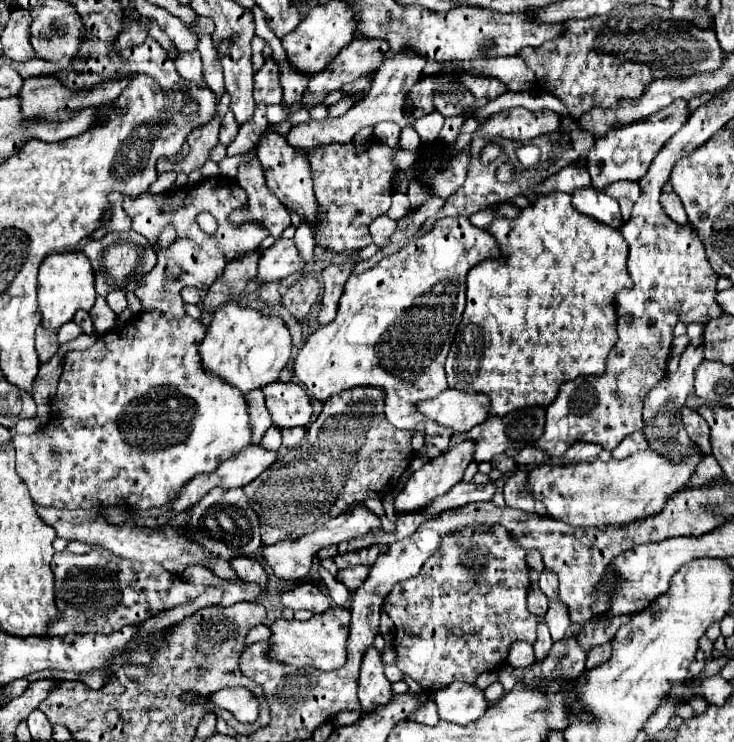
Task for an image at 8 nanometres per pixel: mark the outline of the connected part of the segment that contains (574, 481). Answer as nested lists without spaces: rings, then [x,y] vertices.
[[[699,444],[687,446],[687,452],[677,456],[661,454],[653,448],[639,450],[625,460],[593,460],[577,464],[543,464],[535,466],[529,474],[529,484],[539,500],[545,502],[547,514],[559,518],[573,526],[609,526],[609,524],[627,524],[637,518],[659,514],[667,498],[693,478],[697,464],[703,460],[705,452]]]

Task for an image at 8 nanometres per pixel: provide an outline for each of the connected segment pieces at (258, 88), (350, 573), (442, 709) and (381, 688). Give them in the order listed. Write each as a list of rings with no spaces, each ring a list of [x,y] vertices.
[[[267,60],[263,68],[255,74],[255,104],[281,104],[281,84],[279,84],[279,68],[273,60]]]
[[[351,566],[347,570],[339,570],[337,580],[341,580],[349,590],[357,590],[365,582],[369,572],[371,572],[371,566]]]
[[[453,682],[451,686],[437,690],[433,700],[439,708],[439,718],[455,724],[475,722],[489,708],[485,692],[467,682]]]
[[[369,646],[363,660],[361,660],[361,674],[359,674],[359,702],[363,710],[371,710],[379,702],[387,702],[391,698],[391,682],[383,672],[381,652],[375,646]]]

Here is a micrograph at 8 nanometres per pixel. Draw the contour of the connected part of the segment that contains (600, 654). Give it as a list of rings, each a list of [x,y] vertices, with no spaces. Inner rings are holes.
[[[599,646],[595,650],[589,650],[587,652],[587,668],[597,666],[599,662],[605,662],[607,660],[607,654],[609,654],[609,648],[607,646]]]

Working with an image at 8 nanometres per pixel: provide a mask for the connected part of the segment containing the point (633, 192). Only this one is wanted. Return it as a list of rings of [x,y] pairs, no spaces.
[[[617,182],[617,184],[603,188],[603,192],[609,194],[611,198],[615,198],[615,200],[629,198],[629,200],[635,202],[639,198],[639,184],[637,182]]]

